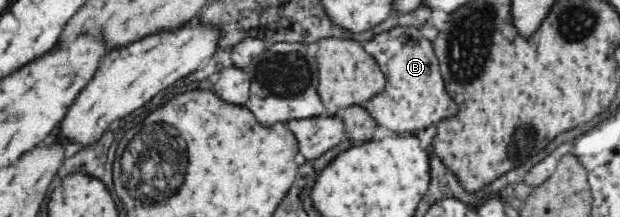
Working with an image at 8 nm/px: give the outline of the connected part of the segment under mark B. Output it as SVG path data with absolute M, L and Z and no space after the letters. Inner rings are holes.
M397 26L364 42L363 48L374 57L385 77L384 89L364 104L378 125L393 132L418 134L428 125L454 115L458 104L452 101L442 77L439 60L430 40L414 26Z

